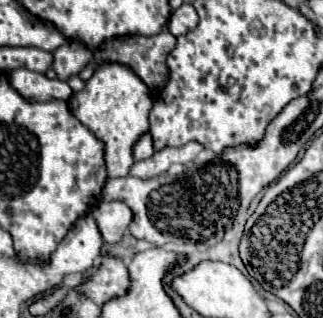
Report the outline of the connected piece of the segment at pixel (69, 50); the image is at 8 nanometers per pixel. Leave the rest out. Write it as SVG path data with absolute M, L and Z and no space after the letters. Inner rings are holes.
M69 40L65 46L59 46L53 56L53 70L59 80L67 80L69 76L79 74L89 62L93 62L93 52L77 40Z

